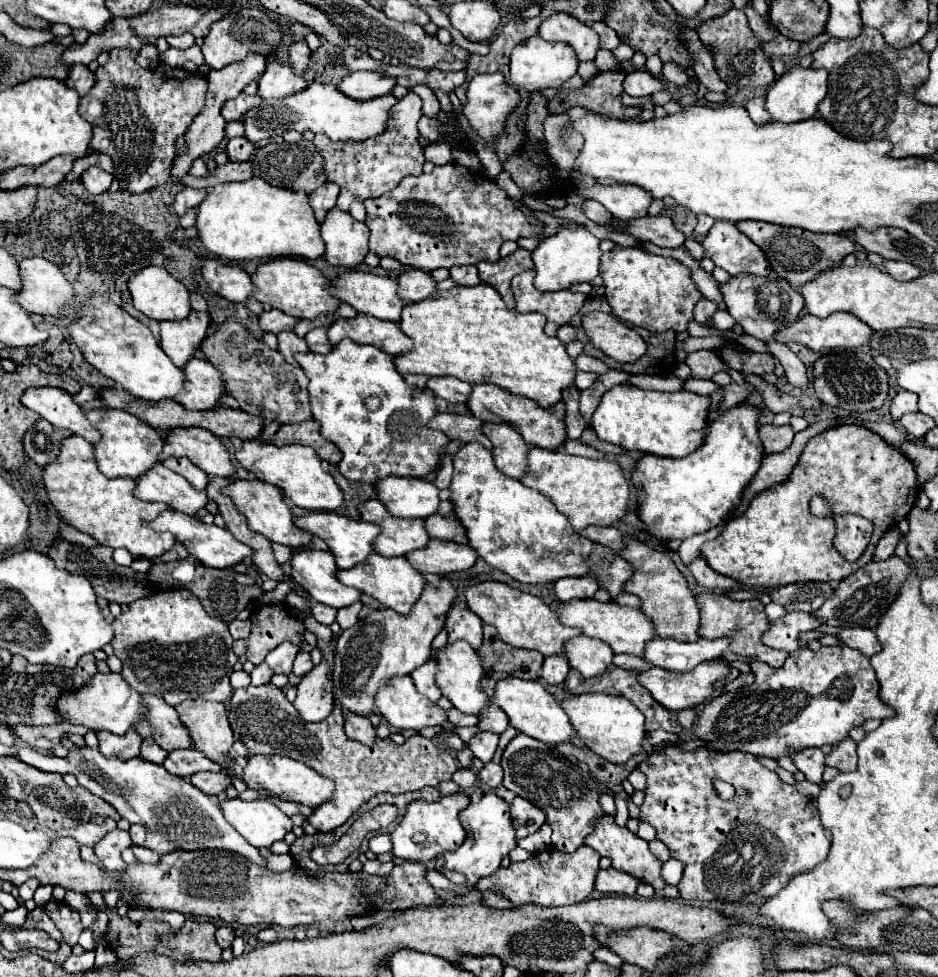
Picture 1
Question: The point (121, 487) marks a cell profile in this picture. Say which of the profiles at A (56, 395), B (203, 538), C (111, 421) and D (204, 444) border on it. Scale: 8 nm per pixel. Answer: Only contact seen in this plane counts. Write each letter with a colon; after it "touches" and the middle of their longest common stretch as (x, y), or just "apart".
A: touches (84, 438)
B: touches (162, 531)
C: touches (105, 474)
D: apart

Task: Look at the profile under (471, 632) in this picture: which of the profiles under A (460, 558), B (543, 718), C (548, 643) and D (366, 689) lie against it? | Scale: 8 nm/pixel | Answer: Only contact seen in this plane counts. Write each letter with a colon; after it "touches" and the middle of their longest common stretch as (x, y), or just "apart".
A: apart
B: apart
C: touches (474, 613)
D: touches (446, 614)

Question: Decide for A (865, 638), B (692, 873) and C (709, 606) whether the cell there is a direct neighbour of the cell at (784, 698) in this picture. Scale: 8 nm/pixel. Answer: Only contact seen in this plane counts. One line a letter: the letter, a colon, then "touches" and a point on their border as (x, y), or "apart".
A: touches (855, 649)
B: touches (731, 751)
C: touches (773, 666)

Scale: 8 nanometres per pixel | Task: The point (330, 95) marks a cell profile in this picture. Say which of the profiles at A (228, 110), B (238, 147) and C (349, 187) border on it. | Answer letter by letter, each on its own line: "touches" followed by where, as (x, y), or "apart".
A: touches (249, 109)
B: touches (249, 140)
C: touches (359, 140)

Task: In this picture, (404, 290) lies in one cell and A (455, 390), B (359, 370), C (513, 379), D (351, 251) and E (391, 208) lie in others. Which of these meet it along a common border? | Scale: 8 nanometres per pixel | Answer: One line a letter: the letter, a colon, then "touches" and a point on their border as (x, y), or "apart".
A: apart
B: apart
C: touches (423, 300)
D: apart
E: touches (418, 268)

